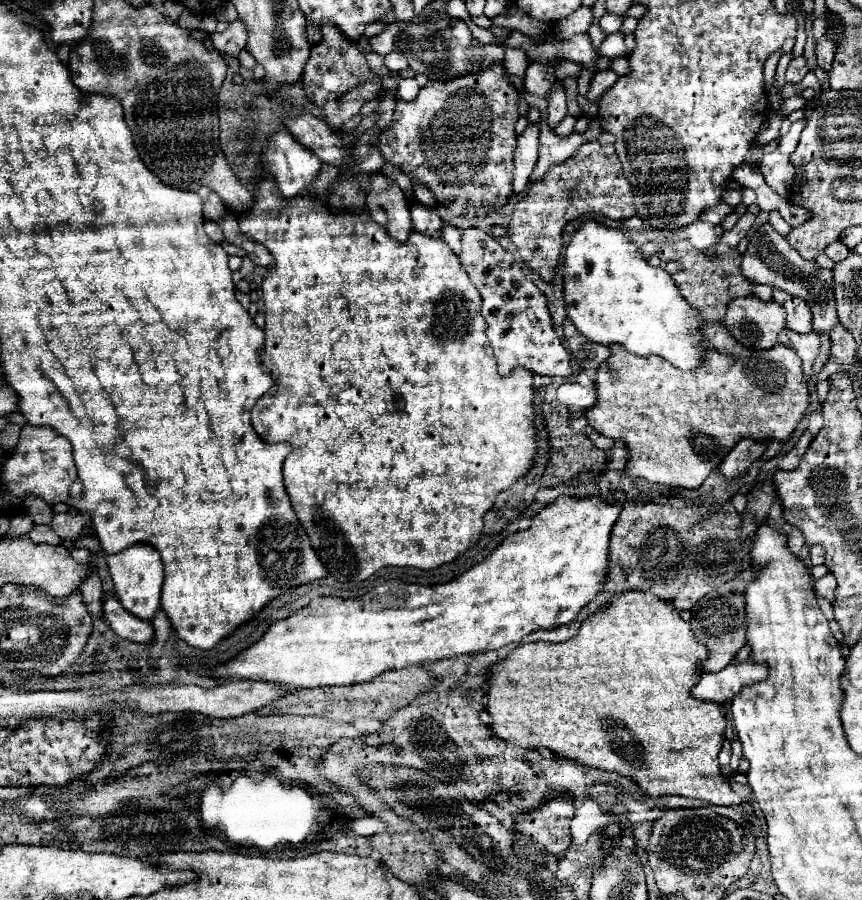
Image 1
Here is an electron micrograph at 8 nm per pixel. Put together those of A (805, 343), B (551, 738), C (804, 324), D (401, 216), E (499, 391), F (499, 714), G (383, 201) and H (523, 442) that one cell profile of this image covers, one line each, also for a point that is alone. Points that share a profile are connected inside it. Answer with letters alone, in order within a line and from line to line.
A
B F
C
D G
E H

